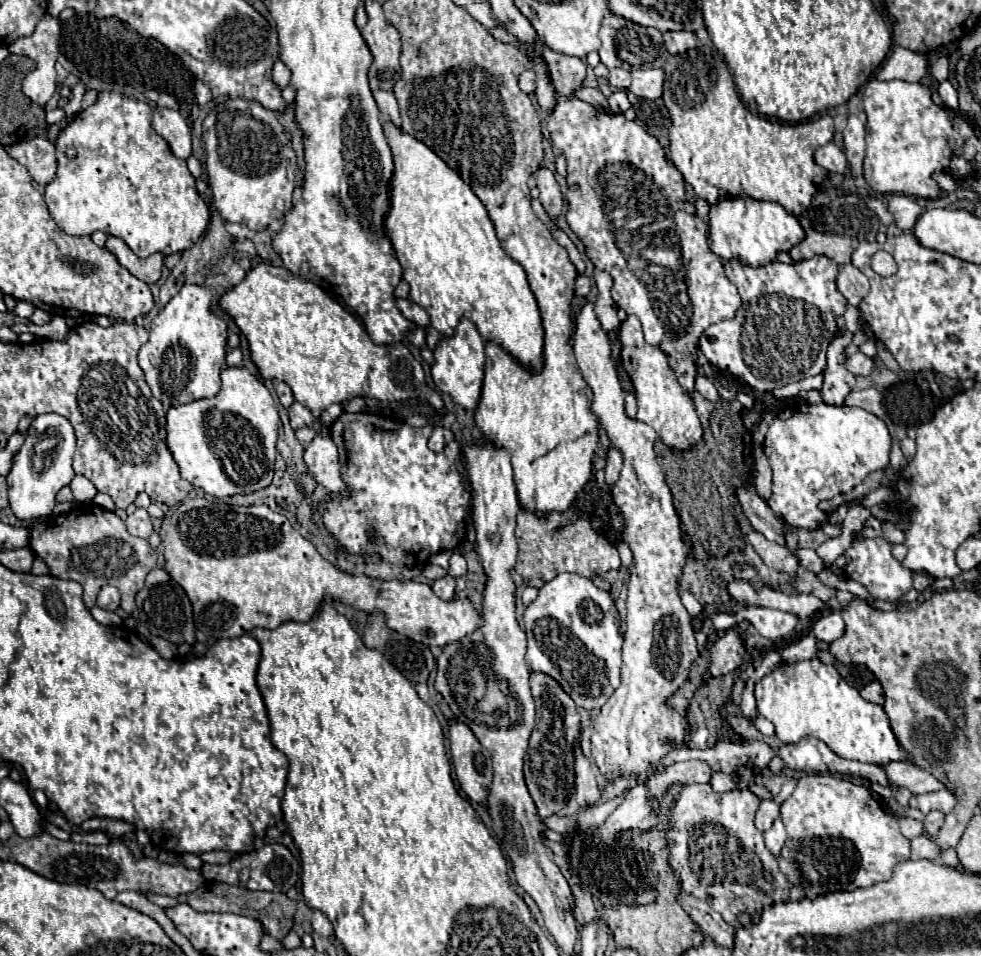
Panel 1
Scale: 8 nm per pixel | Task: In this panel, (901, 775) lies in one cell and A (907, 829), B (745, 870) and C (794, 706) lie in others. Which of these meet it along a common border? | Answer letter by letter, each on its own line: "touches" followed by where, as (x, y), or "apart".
A: apart
B: apart
C: touches (894, 760)

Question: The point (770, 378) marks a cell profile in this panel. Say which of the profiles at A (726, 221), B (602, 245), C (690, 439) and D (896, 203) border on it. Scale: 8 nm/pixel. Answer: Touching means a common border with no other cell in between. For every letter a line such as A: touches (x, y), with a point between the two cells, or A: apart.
A: touches (749, 265)
B: touches (737, 309)
C: apart
D: apart

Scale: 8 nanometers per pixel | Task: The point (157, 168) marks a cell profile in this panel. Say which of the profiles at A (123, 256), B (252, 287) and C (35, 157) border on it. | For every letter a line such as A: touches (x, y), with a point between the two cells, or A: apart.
A: touches (133, 251)
B: apart
C: touches (56, 164)

